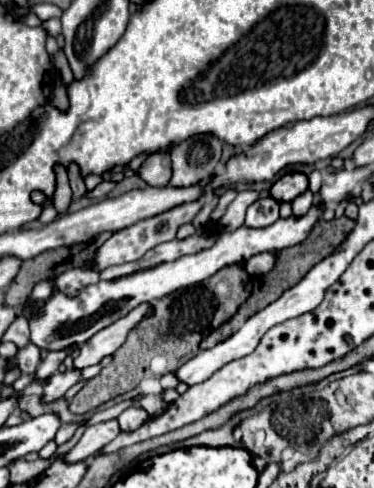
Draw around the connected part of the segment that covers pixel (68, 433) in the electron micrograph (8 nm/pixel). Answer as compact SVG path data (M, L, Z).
M83 420L78 423L70 424L64 429L64 431L58 430L56 437L54 439L56 441L56 444L61 445L61 444L65 443L66 441L68 441L73 436L77 427L84 424L85 422L86 421Z

